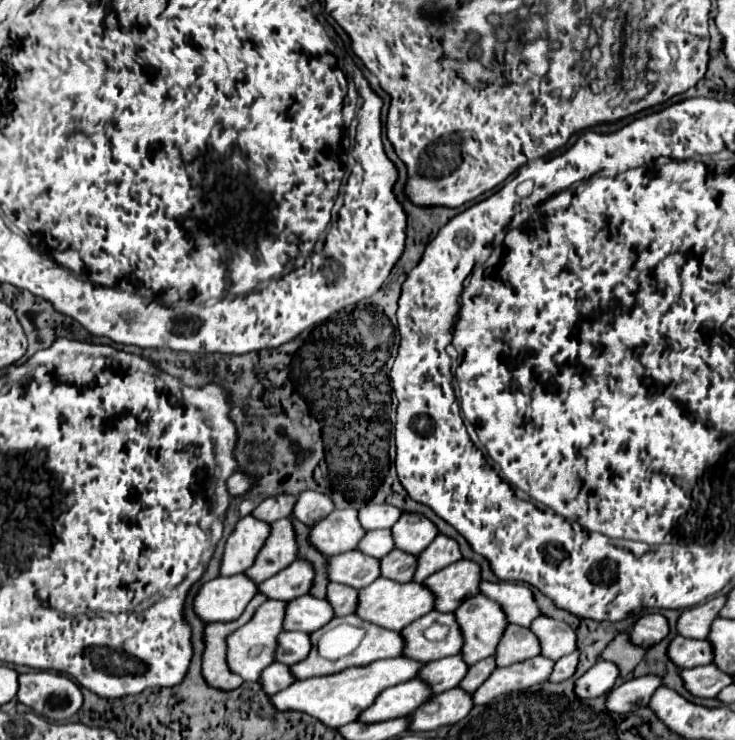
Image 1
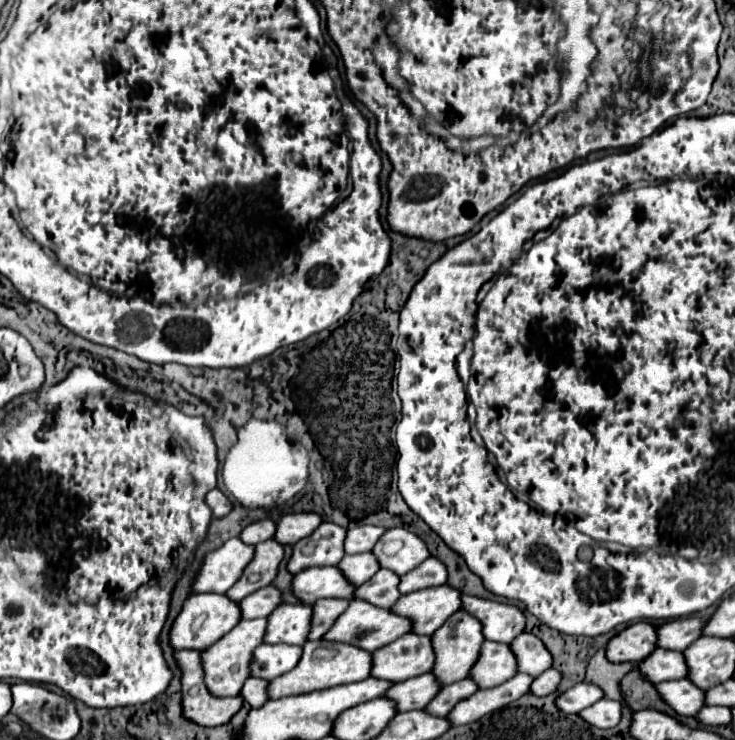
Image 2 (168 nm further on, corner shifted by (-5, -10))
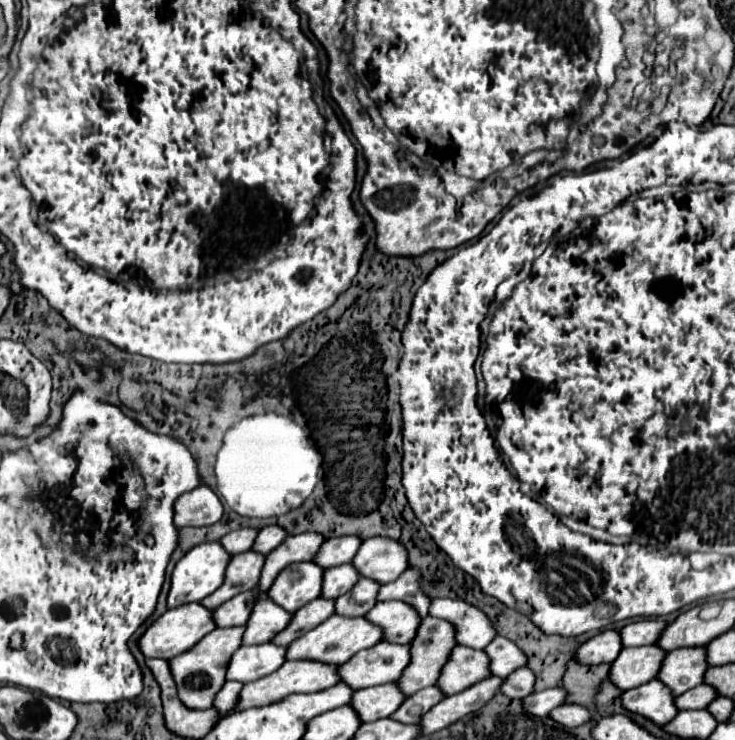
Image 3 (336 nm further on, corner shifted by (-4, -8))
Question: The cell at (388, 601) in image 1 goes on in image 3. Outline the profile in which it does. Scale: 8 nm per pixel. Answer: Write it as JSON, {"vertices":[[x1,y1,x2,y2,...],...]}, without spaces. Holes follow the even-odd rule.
{"vertices":[[334,614,328,620,324,620,320,626,316,626,314,630,310,630,304,636,300,636,298,640,290,642,286,646,286,660,312,660,312,662,340,666,346,660,350,660,356,652,378,644,380,638,382,638,380,628,370,624,366,618,346,618,346,616]]}

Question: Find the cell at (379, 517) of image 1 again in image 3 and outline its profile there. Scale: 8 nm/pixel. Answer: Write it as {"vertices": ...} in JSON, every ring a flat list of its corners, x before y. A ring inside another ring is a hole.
{"vertices":[[340,536,340,538,328,538,322,542,322,548,318,550,318,556,312,560,320,568,334,568,338,564,348,564,354,554,360,548,360,540,356,536]]}

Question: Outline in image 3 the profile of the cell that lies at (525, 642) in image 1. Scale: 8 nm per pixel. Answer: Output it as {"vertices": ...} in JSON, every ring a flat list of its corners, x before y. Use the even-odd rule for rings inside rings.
{"vertices":[[454,646,454,652,450,652,450,660,446,660,436,686,444,696,452,696,488,676,488,656,482,650]]}

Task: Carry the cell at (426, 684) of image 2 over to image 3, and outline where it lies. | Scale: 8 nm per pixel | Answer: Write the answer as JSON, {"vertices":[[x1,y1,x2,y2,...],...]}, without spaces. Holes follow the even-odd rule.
{"vertices":[[382,684,378,688,356,690,350,706,358,710,358,718,362,722,374,722,380,718,388,718,398,706,406,700,396,684]]}

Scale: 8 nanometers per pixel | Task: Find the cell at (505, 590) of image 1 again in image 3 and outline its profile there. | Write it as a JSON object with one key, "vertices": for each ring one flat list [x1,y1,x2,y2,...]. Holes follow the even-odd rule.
{"vertices":[[436,598,432,600,428,614,454,624,454,636,458,644,474,650,486,648,486,644,496,636,492,622,486,618,486,614,466,604,464,600]]}

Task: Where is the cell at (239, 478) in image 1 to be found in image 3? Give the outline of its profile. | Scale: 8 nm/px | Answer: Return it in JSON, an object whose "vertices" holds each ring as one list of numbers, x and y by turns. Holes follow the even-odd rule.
{"vertices":[[204,484,194,488,174,502,174,524,176,528,184,526,212,526,222,518,220,498]]}

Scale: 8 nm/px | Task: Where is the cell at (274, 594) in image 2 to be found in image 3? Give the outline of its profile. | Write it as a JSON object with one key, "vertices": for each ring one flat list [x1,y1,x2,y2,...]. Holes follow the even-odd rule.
{"vertices":[[242,592,222,606,214,610,216,628,232,628,232,626,244,626,248,622,252,604,254,604,254,592]]}

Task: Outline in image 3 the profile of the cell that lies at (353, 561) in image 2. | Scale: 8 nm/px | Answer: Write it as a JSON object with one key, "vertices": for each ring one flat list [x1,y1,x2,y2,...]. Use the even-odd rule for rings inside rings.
{"vertices":[[342,564,328,568,324,572,324,582,322,582,322,596,326,600,336,600,338,596,346,594,356,582,358,582,358,572,352,564]]}

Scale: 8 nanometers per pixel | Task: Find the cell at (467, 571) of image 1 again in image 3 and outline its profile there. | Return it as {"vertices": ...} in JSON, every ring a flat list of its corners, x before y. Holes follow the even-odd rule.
{"vertices":[[398,600,378,602,366,618,378,624,378,628,382,628,382,640,392,644,410,644,420,626,416,610]]}

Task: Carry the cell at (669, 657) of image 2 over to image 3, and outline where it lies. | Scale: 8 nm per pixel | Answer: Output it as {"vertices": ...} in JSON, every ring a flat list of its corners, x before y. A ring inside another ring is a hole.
{"vertices":[[640,646,640,648,622,648,618,660,612,662,608,678,618,690,630,690,648,680,654,680,666,652,658,646]]}

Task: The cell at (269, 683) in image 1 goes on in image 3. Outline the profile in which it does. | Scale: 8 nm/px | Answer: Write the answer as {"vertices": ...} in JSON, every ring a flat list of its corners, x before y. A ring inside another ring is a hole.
{"vertices":[[226,682,226,684,220,688,220,692,214,696,214,704,212,704,212,706,218,708,220,712,232,710,232,708,236,706,236,702,238,702,240,690,242,690,242,684,238,684,238,682]]}

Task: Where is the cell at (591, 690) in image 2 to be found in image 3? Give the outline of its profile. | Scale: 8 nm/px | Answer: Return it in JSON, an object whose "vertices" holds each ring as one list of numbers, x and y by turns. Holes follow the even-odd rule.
{"vertices":[[556,686,550,690,542,690,542,692,532,692,526,698,522,698,522,708,526,708,526,712,530,712,530,716,546,716,552,708,560,706,566,698,564,688]]}

